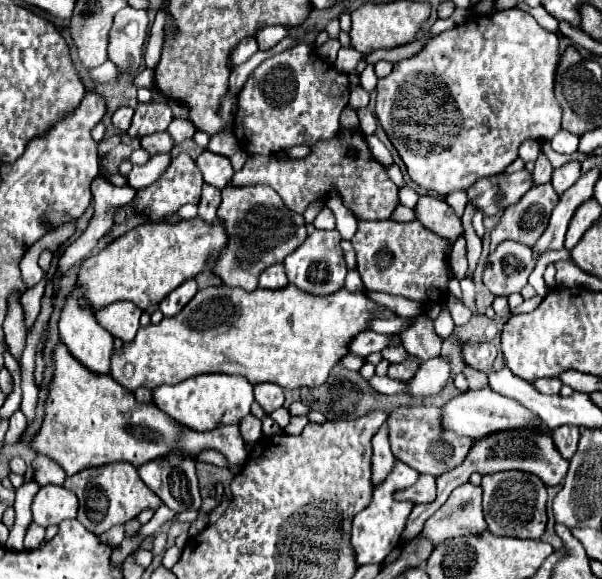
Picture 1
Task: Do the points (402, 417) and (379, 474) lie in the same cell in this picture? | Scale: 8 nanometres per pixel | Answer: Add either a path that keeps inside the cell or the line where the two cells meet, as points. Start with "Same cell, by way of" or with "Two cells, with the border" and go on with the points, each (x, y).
Two cells, with the border (387, 420), (389, 427), (389, 442), (391, 445), (391, 450), (393, 451), (393, 454), (395, 455), (396, 459)

